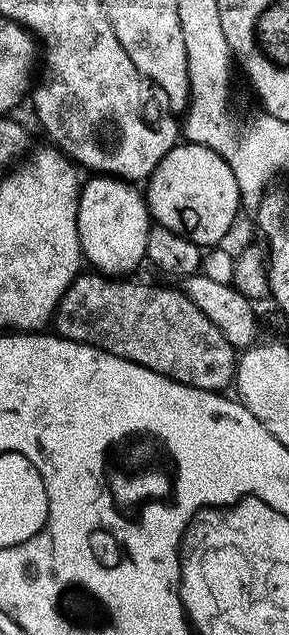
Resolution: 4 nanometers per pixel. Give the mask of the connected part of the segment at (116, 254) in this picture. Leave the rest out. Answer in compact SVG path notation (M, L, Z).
M91 175L82 182L77 207L79 248L92 270L108 277L131 275L147 255L147 236L153 227L147 203L134 184L118 177Z

